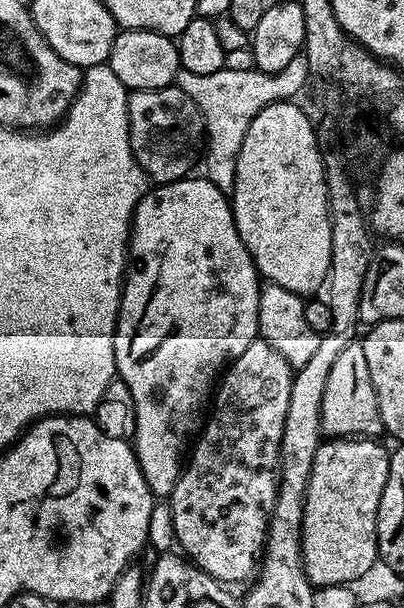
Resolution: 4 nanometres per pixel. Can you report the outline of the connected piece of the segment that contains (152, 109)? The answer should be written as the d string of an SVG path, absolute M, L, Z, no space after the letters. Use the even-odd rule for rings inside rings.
M177 84L162 89L134 89L127 103L129 112L129 142L131 151L150 182L166 185L190 176L193 164L198 164L199 150L206 132L199 107Z

